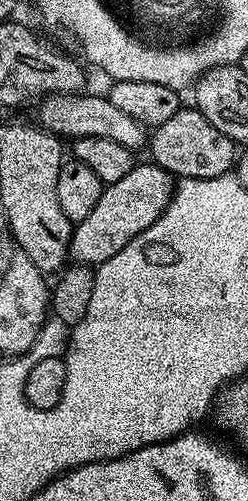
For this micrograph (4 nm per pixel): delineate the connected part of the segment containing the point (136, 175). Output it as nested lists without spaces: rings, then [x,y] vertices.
[[[153,162],[135,163],[128,175],[120,178],[120,182],[112,182],[103,187],[94,209],[88,218],[74,224],[74,233],[70,239],[71,261],[79,265],[97,266],[108,262],[112,254],[120,254],[132,238],[144,234],[148,226],[152,226],[164,214],[168,202],[174,197],[175,177],[168,170]]]

